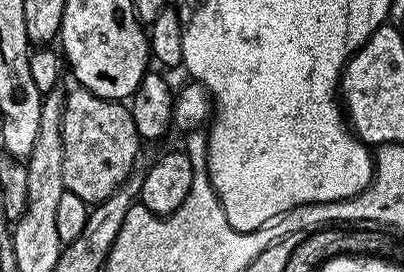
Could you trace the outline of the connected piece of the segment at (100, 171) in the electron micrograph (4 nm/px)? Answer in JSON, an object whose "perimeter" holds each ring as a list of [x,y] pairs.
{"perimeter":[[[72,87],[67,90],[64,99],[64,114],[62,115],[62,179],[64,188],[69,193],[78,195],[89,207],[99,205],[101,201],[110,199],[114,191],[137,168],[136,156],[140,153],[142,139],[134,127],[131,108],[119,101],[107,101],[94,95],[89,89]]]}

